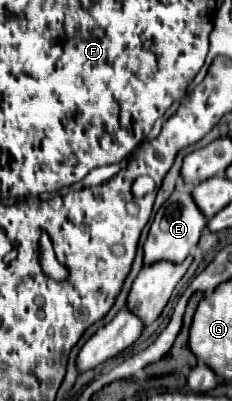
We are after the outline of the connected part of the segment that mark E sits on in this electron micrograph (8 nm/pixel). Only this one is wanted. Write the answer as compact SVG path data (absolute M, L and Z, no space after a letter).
M175 191L165 203L163 207L157 211L147 241L143 245L143 265L153 265L157 261L171 261L171 263L183 263L185 257L193 251L193 247L197 245L201 231L207 227L207 219L203 217L203 213L199 213L195 201L191 199L189 193L179 193Z

